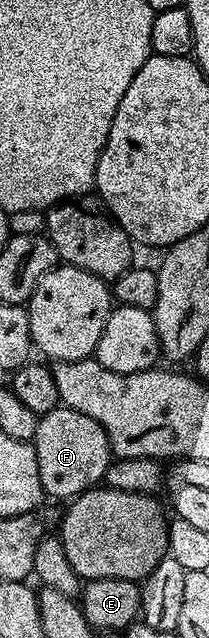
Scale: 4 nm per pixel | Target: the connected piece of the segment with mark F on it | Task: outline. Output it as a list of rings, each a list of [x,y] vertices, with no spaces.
[[[62,405],[39,416],[33,442],[43,493],[50,498],[52,495],[55,499],[70,501],[84,491],[98,488],[104,482],[108,465],[113,462],[111,442],[105,429],[101,429],[93,417],[85,417],[85,413],[77,413]]]

